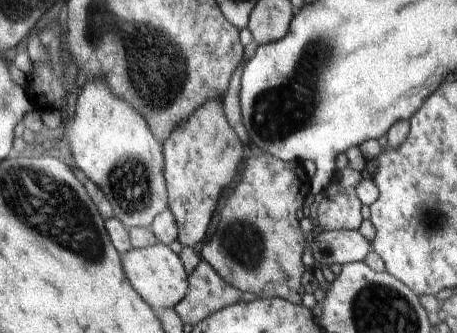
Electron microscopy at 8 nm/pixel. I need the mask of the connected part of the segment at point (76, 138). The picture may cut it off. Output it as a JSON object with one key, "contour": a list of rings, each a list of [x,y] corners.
{"contour":[[[91,77],[83,85],[78,97],[71,104],[69,113],[62,118],[61,128],[65,132],[70,151],[77,167],[103,191],[107,201],[113,208],[114,217],[127,229],[149,228],[153,220],[163,209],[168,208],[166,181],[163,179],[163,155],[161,147],[151,135],[145,117],[139,115],[129,103],[111,95],[105,81],[99,77]]]}

